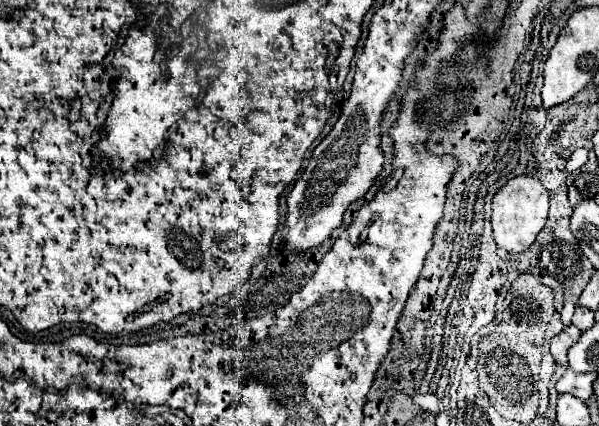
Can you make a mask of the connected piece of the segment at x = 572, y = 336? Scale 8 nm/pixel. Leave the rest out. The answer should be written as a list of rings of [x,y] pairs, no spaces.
[[[570,325],[570,327],[566,327],[562,333],[558,333],[558,335],[552,339],[550,353],[552,353],[552,357],[554,357],[554,361],[556,361],[558,365],[568,367],[566,351],[578,341],[578,337],[580,337],[580,331],[578,331],[574,325]]]

